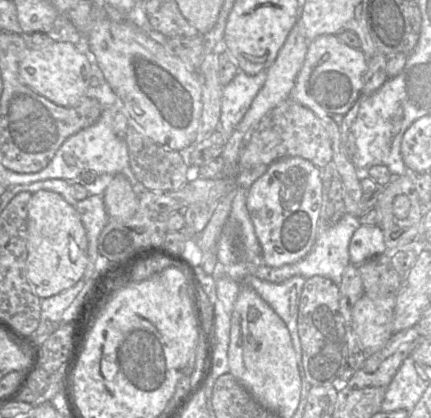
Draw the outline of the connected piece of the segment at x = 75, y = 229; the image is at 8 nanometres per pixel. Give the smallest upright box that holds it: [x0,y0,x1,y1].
[26,190,88,298]

